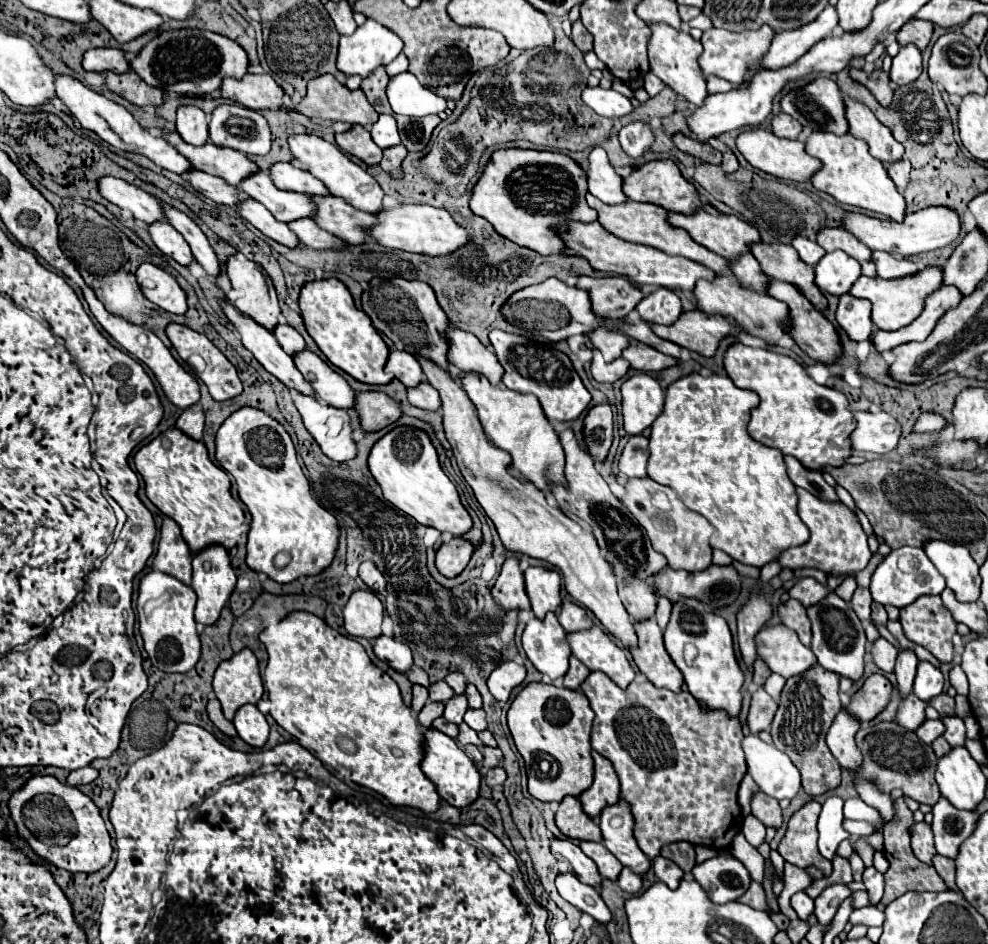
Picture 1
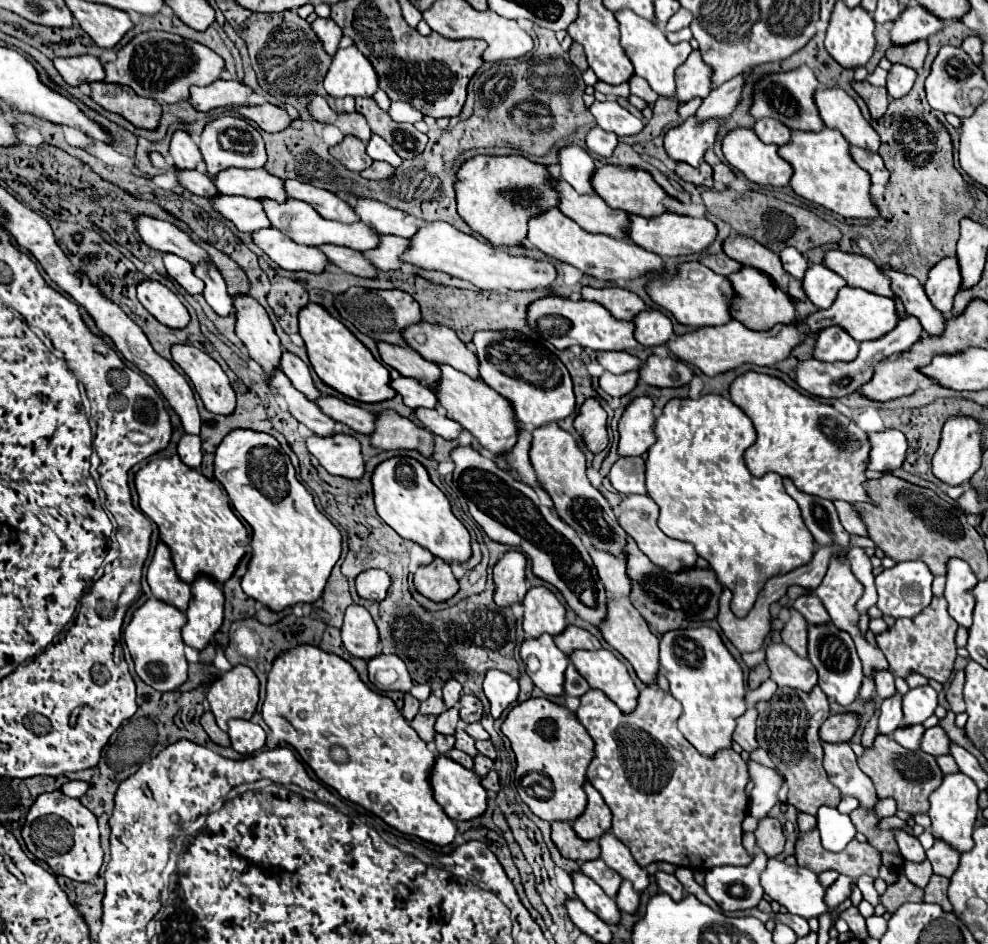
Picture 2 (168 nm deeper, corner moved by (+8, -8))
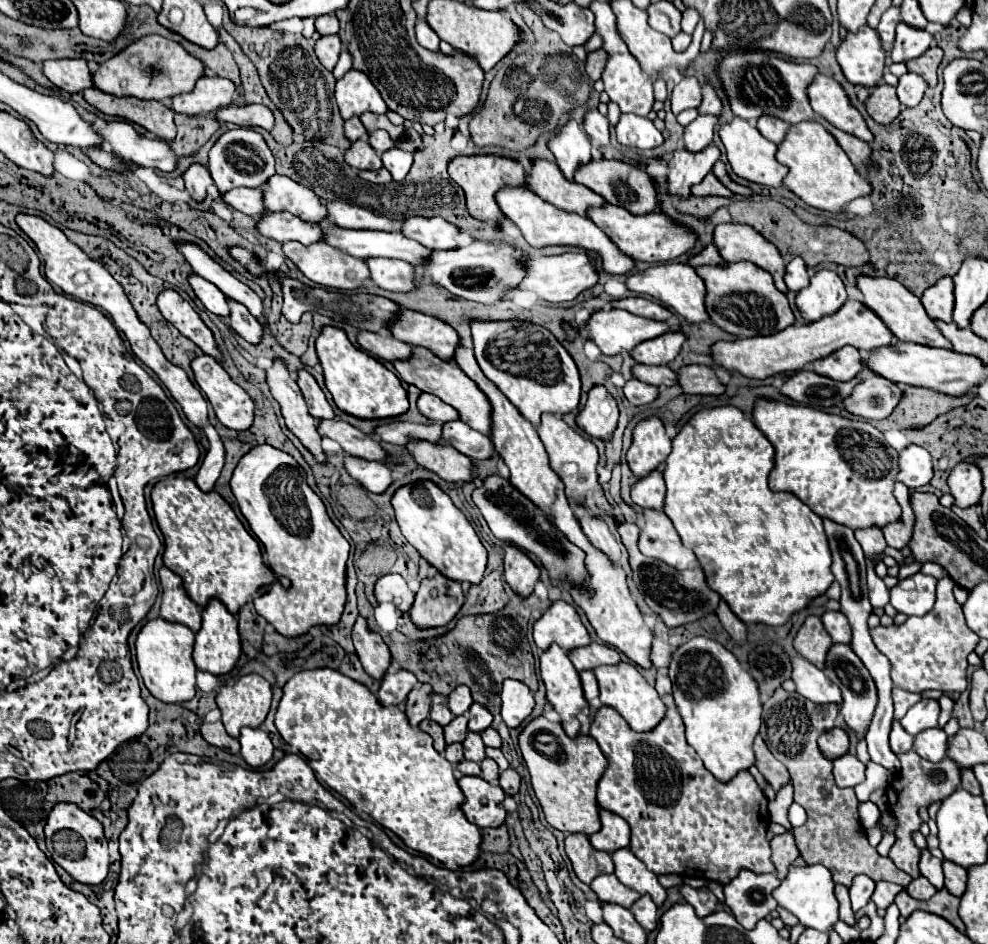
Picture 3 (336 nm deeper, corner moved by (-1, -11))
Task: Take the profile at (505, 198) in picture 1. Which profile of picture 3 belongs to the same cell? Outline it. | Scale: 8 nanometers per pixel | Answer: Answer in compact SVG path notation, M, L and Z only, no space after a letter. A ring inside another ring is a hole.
M471 155L471 157L455 157L449 163L449 175L451 179L465 191L467 197L467 209L469 213L479 219L479 221L491 221L493 225L501 227L501 223L507 219L503 215L503 211L497 205L497 191L505 189L505 187L525 187L529 189L527 183L527 171L525 167L515 161L515 159L507 159L507 157L497 157L497 155Z

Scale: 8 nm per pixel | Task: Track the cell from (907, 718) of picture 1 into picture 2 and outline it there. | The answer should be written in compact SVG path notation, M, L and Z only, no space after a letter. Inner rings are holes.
M918 724L918 726L906 726L906 728L898 728L898 730L892 734L892 738L894 738L900 746L916 752L916 750L920 750L920 740L922 740L924 732L926 732L926 728L924 728L922 724Z

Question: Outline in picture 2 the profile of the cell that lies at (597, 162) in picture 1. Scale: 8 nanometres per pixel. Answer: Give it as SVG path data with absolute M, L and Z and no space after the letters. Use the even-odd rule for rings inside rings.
M570 144L558 150L558 160L562 166L562 178L580 194L594 194L590 178L594 174L594 160L578 144Z

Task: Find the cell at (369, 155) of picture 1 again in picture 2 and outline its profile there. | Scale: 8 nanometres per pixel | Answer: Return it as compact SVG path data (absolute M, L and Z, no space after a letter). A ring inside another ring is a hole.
M346 136L340 144L330 148L330 154L352 172L362 172L372 164L372 158L366 154L366 144L356 136Z

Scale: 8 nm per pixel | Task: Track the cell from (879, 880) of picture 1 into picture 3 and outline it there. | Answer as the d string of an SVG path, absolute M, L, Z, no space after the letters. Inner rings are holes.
M879 881L877 887L875 887L875 893L873 893L871 901L873 901L879 909L887 909L887 905L893 903L897 891L901 891L901 885L887 883L887 881Z

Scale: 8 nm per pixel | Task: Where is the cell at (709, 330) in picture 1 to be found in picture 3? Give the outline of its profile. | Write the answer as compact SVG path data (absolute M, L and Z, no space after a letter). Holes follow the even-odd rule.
M845 301L841 309L833 315L827 315L819 321L805 323L805 325L791 325L779 333L765 335L765 337L751 337L751 339L733 339L733 341L717 341L711 347L711 357L717 365L725 367L727 371L737 371L749 379L767 379L771 375L783 371L799 371L807 363L817 361L825 355L831 355L843 345L853 345L859 351L871 353L877 347L885 347L893 343L891 329L877 317L865 303L861 301Z

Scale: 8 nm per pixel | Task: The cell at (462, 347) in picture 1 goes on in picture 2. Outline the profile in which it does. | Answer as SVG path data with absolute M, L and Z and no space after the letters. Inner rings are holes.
M420 322L414 326L404 328L404 342L408 346L412 346L418 354L422 354L426 360L436 362L436 364L448 364L460 372L466 372L470 378L478 378L478 358L472 350L468 350L468 346L450 330L444 328L442 324L428 324L428 322Z

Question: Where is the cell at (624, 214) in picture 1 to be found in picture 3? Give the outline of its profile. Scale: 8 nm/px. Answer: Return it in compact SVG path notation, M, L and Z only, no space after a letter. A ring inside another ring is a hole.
M535 161L529 169L527 183L533 193L541 195L541 199L581 217L587 217L587 211L591 207L607 205L607 201L601 195L587 189L585 185L579 185L575 181L569 183L565 175L561 175L557 163L551 161Z

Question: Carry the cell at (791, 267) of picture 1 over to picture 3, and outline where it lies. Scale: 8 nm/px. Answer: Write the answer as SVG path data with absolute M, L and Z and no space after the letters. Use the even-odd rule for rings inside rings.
M723 223L715 229L715 245L727 263L751 261L761 269L769 271L775 279L777 289L787 293L787 285L783 281L785 261L779 249L771 241L767 241L759 231L749 225Z

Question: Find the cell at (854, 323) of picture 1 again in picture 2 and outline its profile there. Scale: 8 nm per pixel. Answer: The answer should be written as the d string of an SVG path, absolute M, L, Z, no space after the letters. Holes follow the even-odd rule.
M830 326L818 334L812 358L820 362L852 362L858 354L858 342L852 340L842 328Z

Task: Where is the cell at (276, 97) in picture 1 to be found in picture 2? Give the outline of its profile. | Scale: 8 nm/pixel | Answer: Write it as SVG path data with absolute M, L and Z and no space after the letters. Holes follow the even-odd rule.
M214 80L208 86L192 86L190 88L190 104L200 110L208 112L218 106L242 106L246 104L246 98L252 94L252 90L236 80Z

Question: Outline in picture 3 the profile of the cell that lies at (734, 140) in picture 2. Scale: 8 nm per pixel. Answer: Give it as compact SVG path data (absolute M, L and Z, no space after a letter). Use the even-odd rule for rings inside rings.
M735 117L729 125L723 125L719 129L719 135L721 135L721 141L725 145L725 153L727 153L727 159L733 167L733 171L747 179L747 181L753 181L753 183L759 183L759 185L767 185L767 187L781 187L783 185L783 179L787 177L787 167L777 163L775 159L775 153L777 153L777 145L771 143L769 139L765 139L755 127L751 127L745 119L739 119Z

